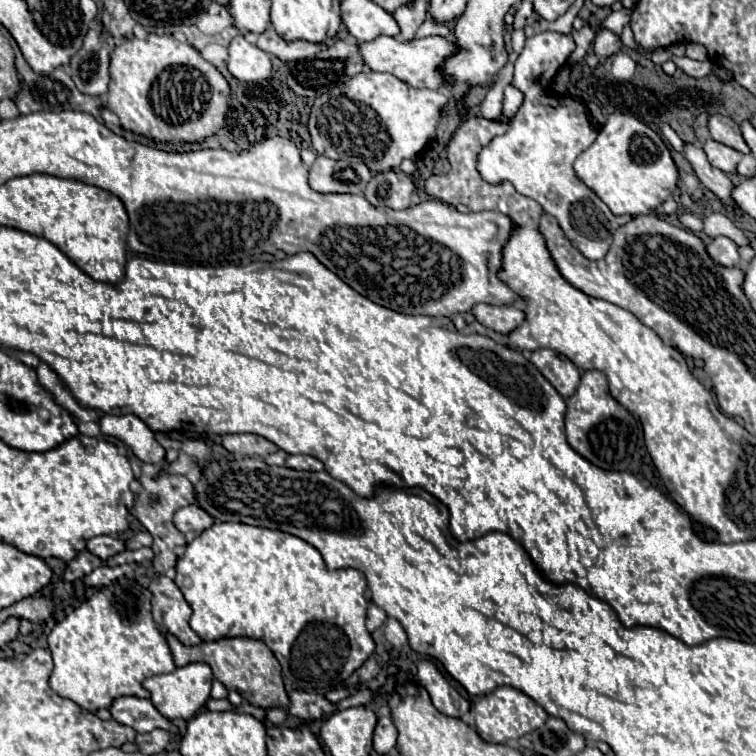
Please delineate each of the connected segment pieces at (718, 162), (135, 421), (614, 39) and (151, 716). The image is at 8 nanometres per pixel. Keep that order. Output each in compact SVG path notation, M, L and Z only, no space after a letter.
M708 138L708 140L702 144L702 150L706 152L708 162L710 162L712 166L720 168L720 170L726 172L726 174L734 174L738 162L740 162L740 158L742 158L740 152L736 152L734 148L726 146L726 144L720 144L720 142L712 140L712 138Z
M104 414L100 416L98 424L104 434L116 436L122 442L126 442L142 462L148 462L148 464L164 462L166 450L158 444L158 440L154 438L154 432L138 416Z
M600 30L600 34L596 36L594 44L592 44L594 52L600 56L600 58L608 58L616 52L620 52L622 48L622 42L620 42L620 36L610 32L610 30Z
M122 696L116 698L110 706L110 716L114 722L134 728L136 732L148 732L154 728L162 728L168 732L176 732L170 720L160 716L160 712L152 706L150 700L136 698L136 696Z

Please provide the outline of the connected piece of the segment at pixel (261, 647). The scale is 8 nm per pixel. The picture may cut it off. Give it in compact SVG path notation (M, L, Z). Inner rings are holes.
M166 634L166 640L170 644L170 652L176 666L206 662L212 668L214 678L222 682L228 690L236 690L248 704L258 706L262 710L270 710L270 708L288 710L290 700L288 700L288 692L284 690L282 668L276 656L272 654L272 650L264 642L252 638L222 638L216 642L202 642L200 646L184 646L170 634Z

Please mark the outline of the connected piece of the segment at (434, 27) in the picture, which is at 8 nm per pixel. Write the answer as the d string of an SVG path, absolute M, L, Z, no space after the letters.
M425 21L419 27L419 30L416 32L413 39L424 38L433 35L439 35L448 40L452 40L453 37L447 27L429 21Z

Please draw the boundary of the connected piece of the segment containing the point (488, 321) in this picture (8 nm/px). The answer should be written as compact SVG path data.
M476 304L472 310L474 318L500 334L508 334L512 332L516 326L520 326L520 322L524 320L524 312L520 308L514 306L492 306L492 304Z

